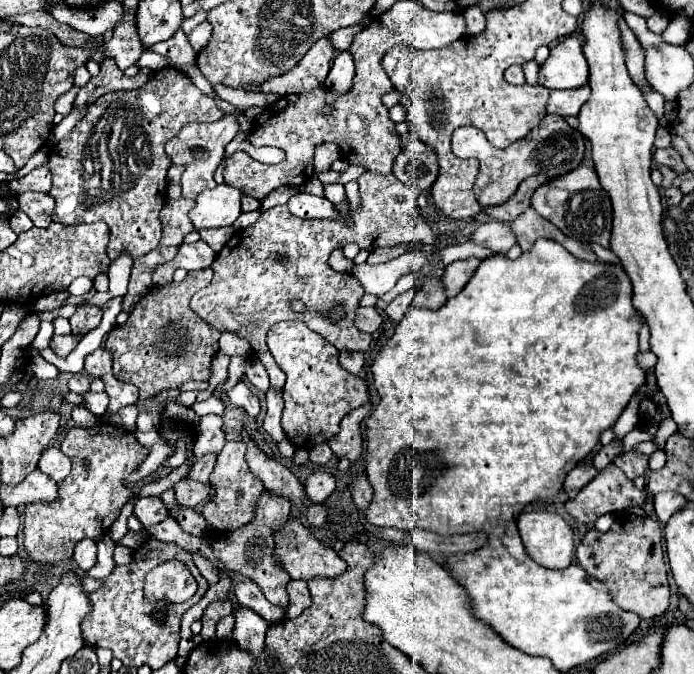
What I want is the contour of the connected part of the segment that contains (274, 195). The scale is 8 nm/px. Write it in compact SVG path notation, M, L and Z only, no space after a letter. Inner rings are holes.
M281 186L272 191L261 201L261 210L265 211L276 205L287 204L289 198L295 195L295 193L298 193L297 186L291 186L291 189L290 186Z

